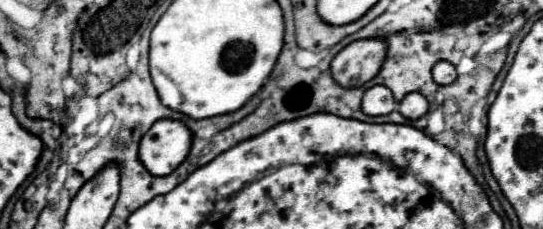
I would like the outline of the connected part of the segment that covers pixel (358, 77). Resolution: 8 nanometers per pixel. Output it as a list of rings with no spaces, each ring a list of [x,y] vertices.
[[[357,40],[345,46],[331,62],[331,76],[343,88],[357,88],[369,82],[385,60],[383,40]]]

